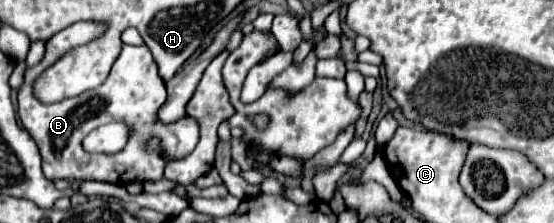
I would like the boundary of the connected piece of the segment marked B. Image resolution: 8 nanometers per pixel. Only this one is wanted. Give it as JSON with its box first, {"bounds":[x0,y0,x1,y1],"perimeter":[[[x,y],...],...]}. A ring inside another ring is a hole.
{"bounds":[19,21,199,185],"perimeter":[[[81,21],[59,31],[51,41],[47,41],[47,51],[43,61],[37,67],[25,71],[25,83],[19,91],[19,119],[27,129],[27,133],[35,139],[43,157],[43,173],[51,181],[57,181],[57,179],[89,181],[91,179],[91,181],[127,185],[129,181],[161,179],[167,161],[183,159],[195,149],[199,141],[199,123],[193,117],[183,117],[181,121],[171,125],[161,125],[157,121],[157,109],[163,105],[167,91],[165,91],[165,83],[157,73],[157,63],[153,61],[151,51],[147,47],[123,45],[121,55],[113,63],[111,75],[107,77],[107,81],[89,93],[81,93],[79,97],[65,99],[59,103],[49,103],[49,105],[43,105],[33,95],[33,83],[45,69],[57,63],[67,51],[75,49],[77,45],[85,45],[87,41],[91,41],[93,37],[99,37],[101,33],[103,33],[103,27],[99,23]],[[111,121],[125,121],[135,125],[135,133],[129,139],[127,147],[115,155],[91,155],[83,151],[81,141],[85,139],[85,135],[89,135],[93,129]],[[153,137],[161,141],[163,153],[145,149],[145,143]]]}

